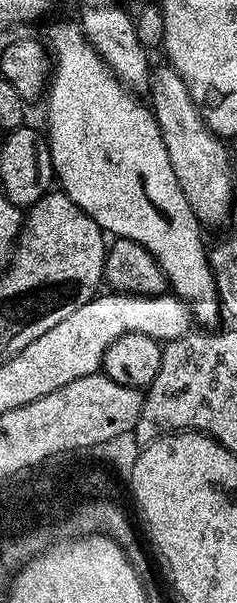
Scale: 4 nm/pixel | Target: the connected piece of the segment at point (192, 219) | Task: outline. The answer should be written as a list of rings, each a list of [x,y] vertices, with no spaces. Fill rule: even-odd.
[[[77,23],[52,25],[48,48],[53,56],[52,71],[44,93],[44,135],[50,147],[57,187],[72,198],[72,202],[76,202],[76,206],[92,218],[92,222],[99,224],[103,233],[142,244],[166,277],[169,291],[189,308],[193,323],[206,330],[217,329],[220,305],[208,248],[202,245],[204,228],[192,206],[188,206],[188,198],[184,198],[184,190],[180,190],[176,174],[172,174],[172,162],[168,159],[168,150],[153,111],[143,101],[142,105],[134,97],[137,95],[115,78],[112,70],[102,61],[102,56],[96,54],[93,46],[86,41],[86,35]]]

